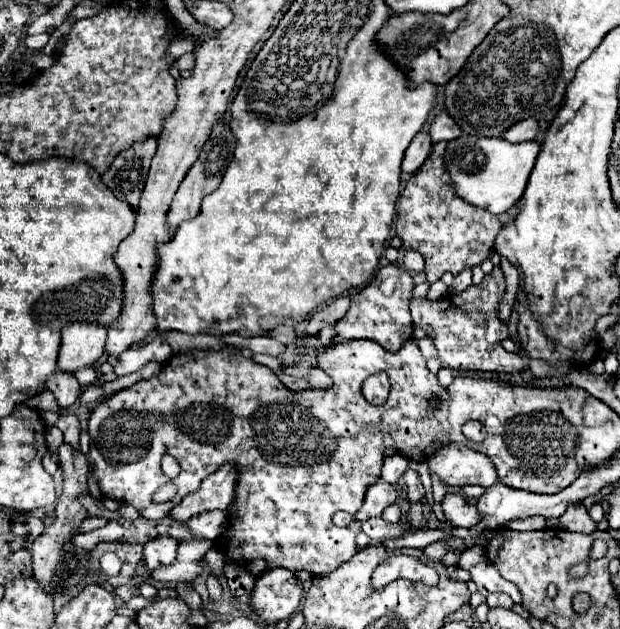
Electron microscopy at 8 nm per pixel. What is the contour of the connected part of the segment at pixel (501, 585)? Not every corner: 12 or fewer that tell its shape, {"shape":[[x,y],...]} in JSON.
{"shape":[[490,562],[470,570],[480,594],[506,592],[522,602],[512,582],[504,580]]}

